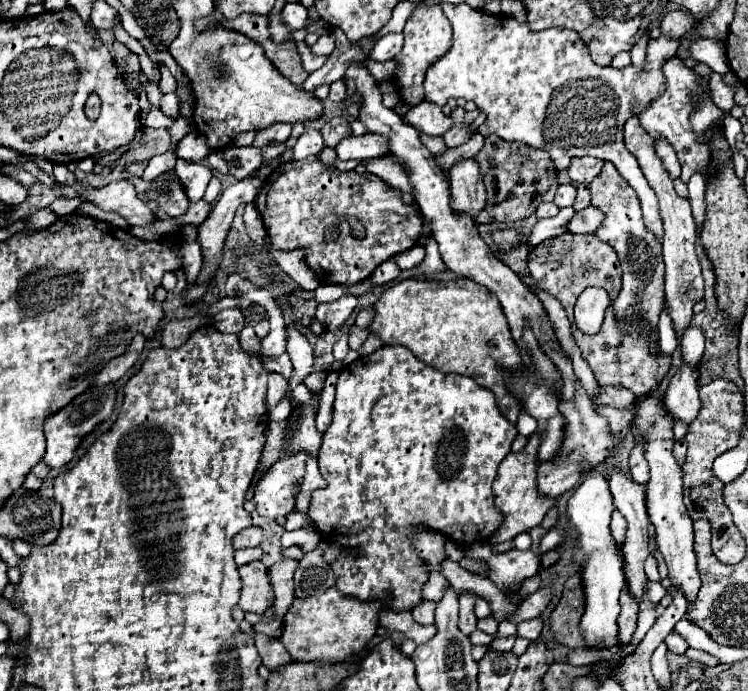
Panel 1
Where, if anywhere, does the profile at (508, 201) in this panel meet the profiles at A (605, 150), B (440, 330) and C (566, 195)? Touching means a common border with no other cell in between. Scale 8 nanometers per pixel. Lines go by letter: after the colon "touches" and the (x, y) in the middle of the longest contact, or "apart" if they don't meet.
A: touches (525, 145)
B: apart
C: touches (555, 192)

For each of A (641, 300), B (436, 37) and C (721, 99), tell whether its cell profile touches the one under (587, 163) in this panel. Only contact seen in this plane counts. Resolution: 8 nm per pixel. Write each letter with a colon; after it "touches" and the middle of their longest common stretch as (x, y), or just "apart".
A: touches (597, 174)
B: apart
C: apart

